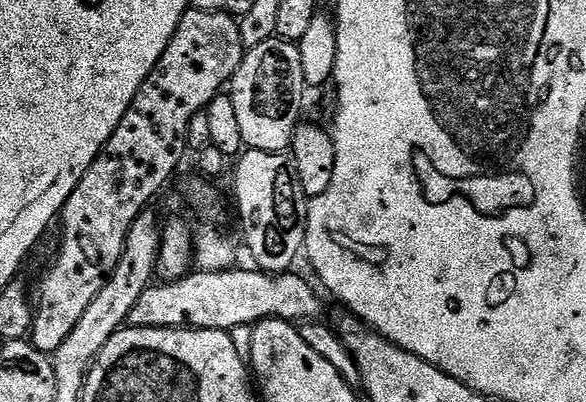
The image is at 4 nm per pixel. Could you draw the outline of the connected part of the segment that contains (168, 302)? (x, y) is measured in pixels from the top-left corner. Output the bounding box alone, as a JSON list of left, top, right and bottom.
[129,270,321,333]

